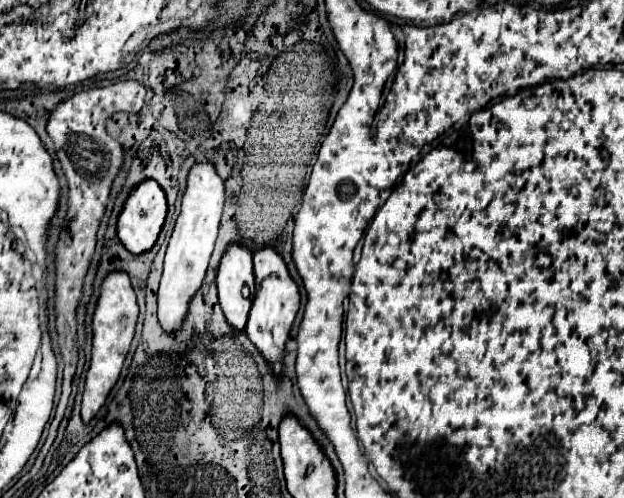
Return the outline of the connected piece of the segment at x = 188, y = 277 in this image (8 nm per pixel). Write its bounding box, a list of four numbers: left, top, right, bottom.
[158,164,224,334]

